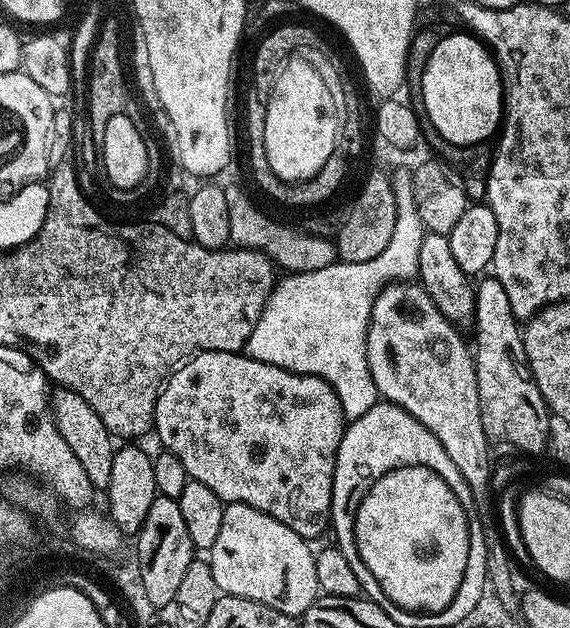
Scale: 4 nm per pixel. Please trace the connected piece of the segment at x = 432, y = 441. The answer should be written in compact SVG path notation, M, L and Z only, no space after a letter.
M387 401L377 402L372 404L351 427L349 424L342 432L334 466L330 502L329 526L332 531L334 527L333 542L340 549L340 553L344 553L348 565L354 567L352 573L358 571L358 575L362 575L362 571L368 571L368 565L364 565L354 544L354 518L370 486L388 472L401 467L424 465L428 469L442 471L442 459L438 459L438 451L445 451L444 445L437 437L404 408Z

